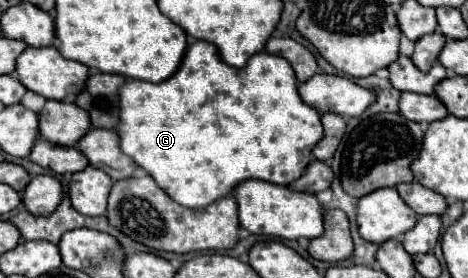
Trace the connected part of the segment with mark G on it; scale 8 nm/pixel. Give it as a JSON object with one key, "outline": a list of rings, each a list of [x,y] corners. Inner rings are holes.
{"outline":[[[192,41],[180,69],[162,83],[128,79],[120,89],[120,147],[180,205],[204,209],[226,197],[248,179],[262,179],[276,185],[296,181],[312,159],[314,145],[322,139],[320,113],[308,107],[298,93],[298,79],[284,57],[258,53],[244,69],[226,65],[214,45]]]}

